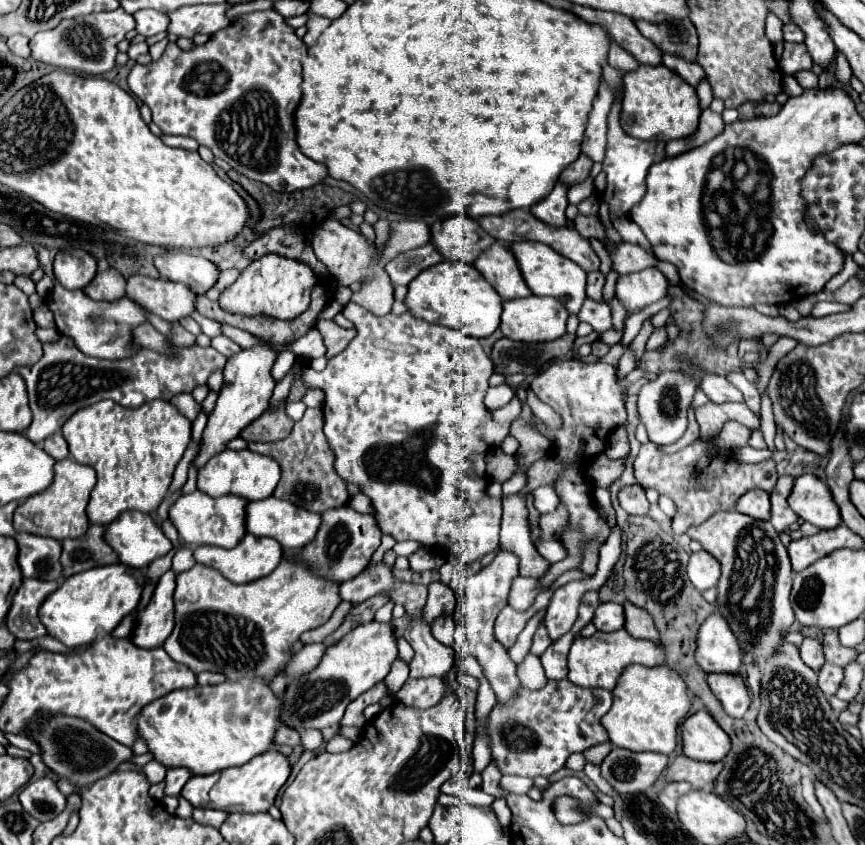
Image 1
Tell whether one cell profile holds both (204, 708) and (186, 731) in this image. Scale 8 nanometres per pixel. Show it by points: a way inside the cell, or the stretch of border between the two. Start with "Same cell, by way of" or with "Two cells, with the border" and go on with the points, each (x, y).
Same cell, by way of (200, 723)

